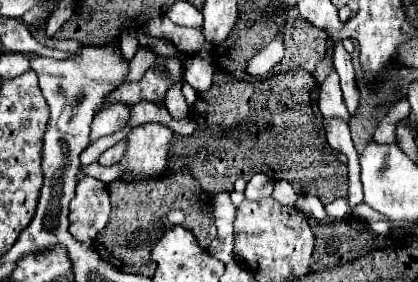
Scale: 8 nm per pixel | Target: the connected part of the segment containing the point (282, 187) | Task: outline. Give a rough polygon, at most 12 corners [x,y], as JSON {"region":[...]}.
{"region":[[277,182],[273,198],[295,204],[297,194],[287,182]]}

